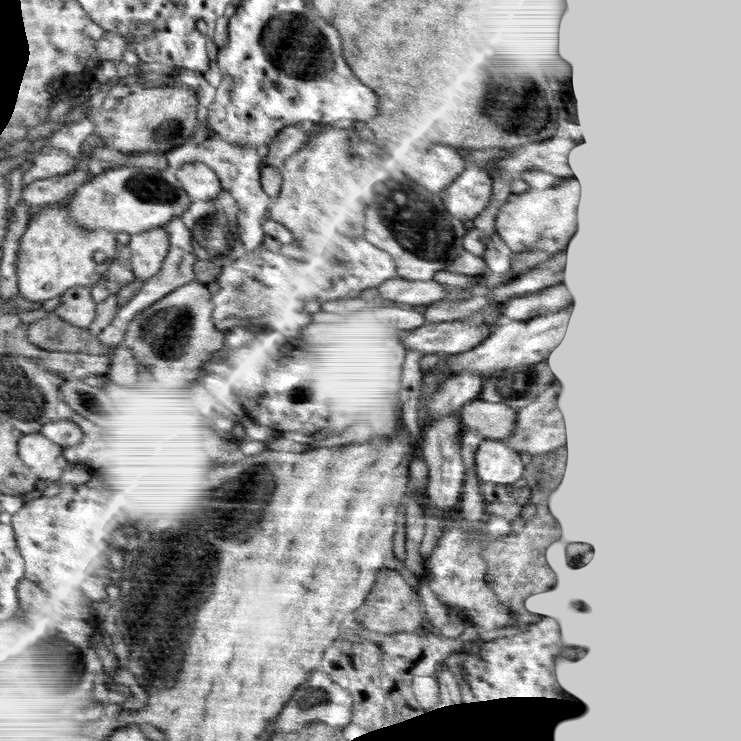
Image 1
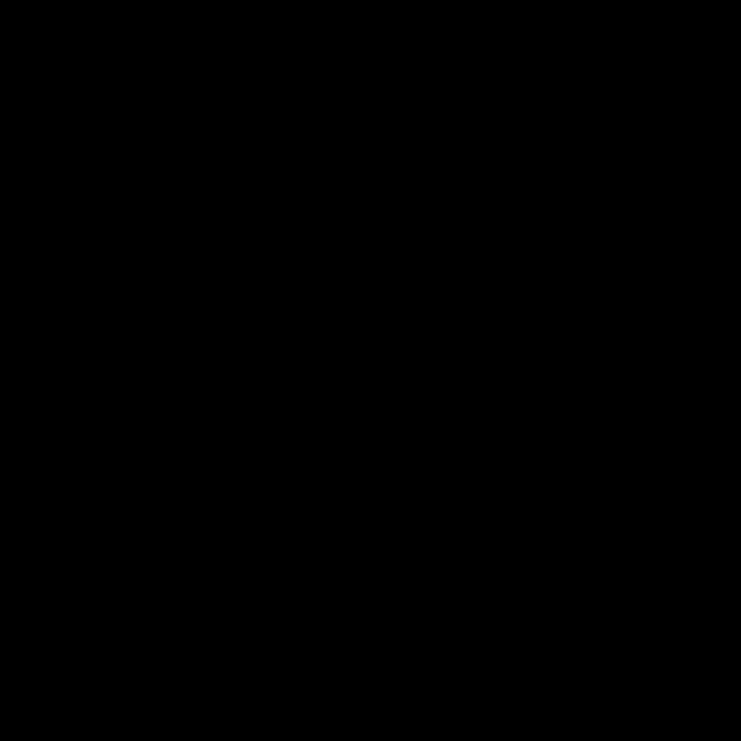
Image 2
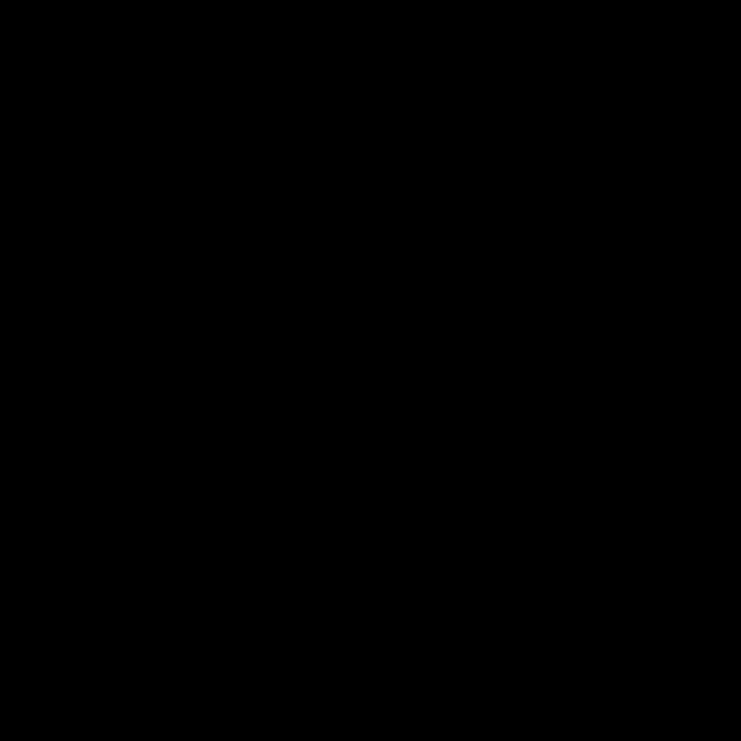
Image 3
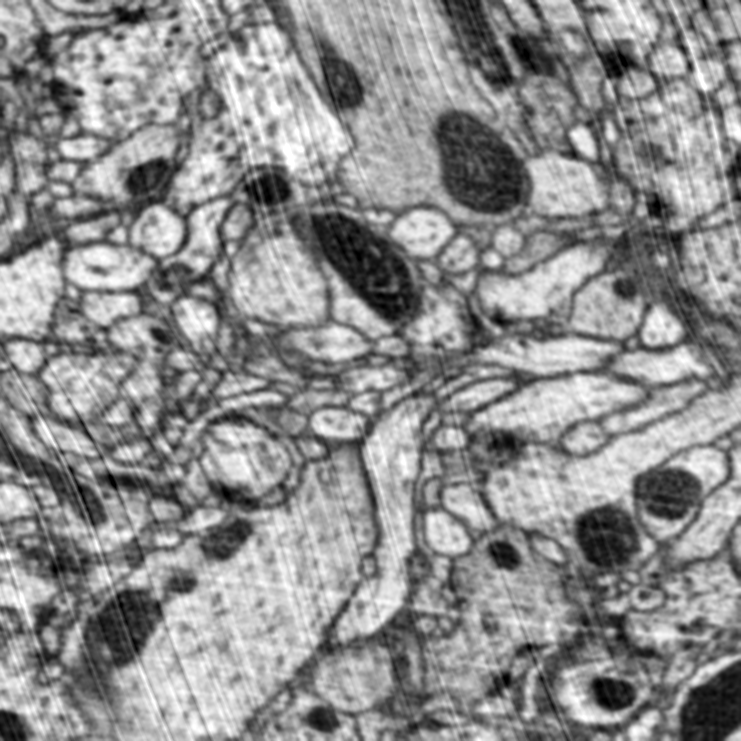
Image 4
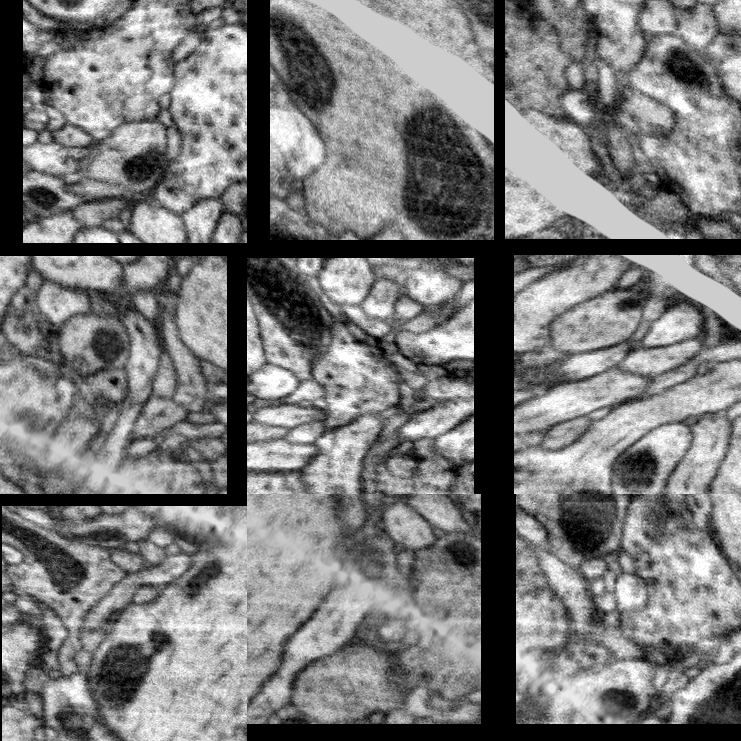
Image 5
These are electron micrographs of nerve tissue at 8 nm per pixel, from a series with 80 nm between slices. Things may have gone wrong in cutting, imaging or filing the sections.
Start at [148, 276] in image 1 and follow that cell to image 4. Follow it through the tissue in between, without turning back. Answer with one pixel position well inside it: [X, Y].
[103, 308]

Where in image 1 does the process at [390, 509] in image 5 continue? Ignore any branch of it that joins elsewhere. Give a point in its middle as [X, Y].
[496, 462]

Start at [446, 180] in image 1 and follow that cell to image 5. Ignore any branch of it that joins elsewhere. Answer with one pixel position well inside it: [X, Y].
[347, 280]

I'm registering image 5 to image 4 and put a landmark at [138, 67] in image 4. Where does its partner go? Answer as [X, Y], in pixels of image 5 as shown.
[117, 71]

